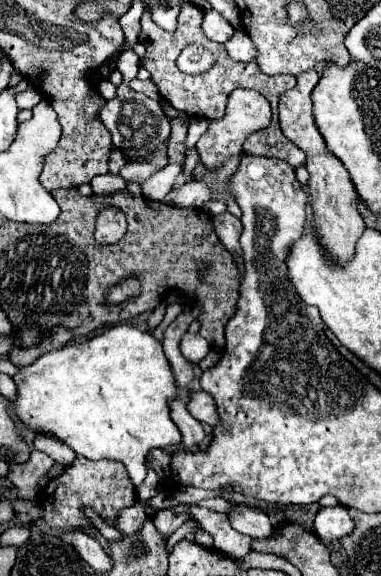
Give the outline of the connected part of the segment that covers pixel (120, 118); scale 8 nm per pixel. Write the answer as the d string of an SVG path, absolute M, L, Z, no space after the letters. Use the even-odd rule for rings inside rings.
M132 49L124 51L120 55L116 67L120 69L123 76L122 85L118 87L118 95L114 99L106 101L106 105L100 109L100 121L110 131L112 143L118 149L122 149L128 159L134 159L134 157L138 157L138 153L148 155L150 151L154 151L158 147L160 141L166 141L170 137L170 119L166 119L158 101L154 101L142 93L136 93L130 87L130 80L136 78L140 67L140 59Z

